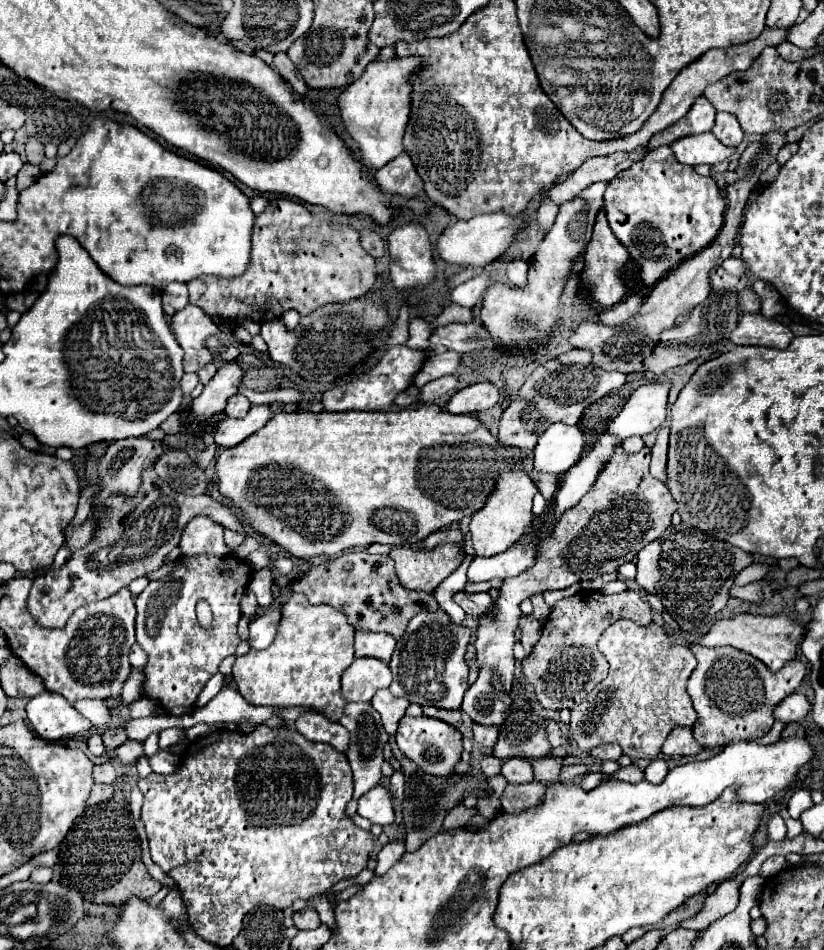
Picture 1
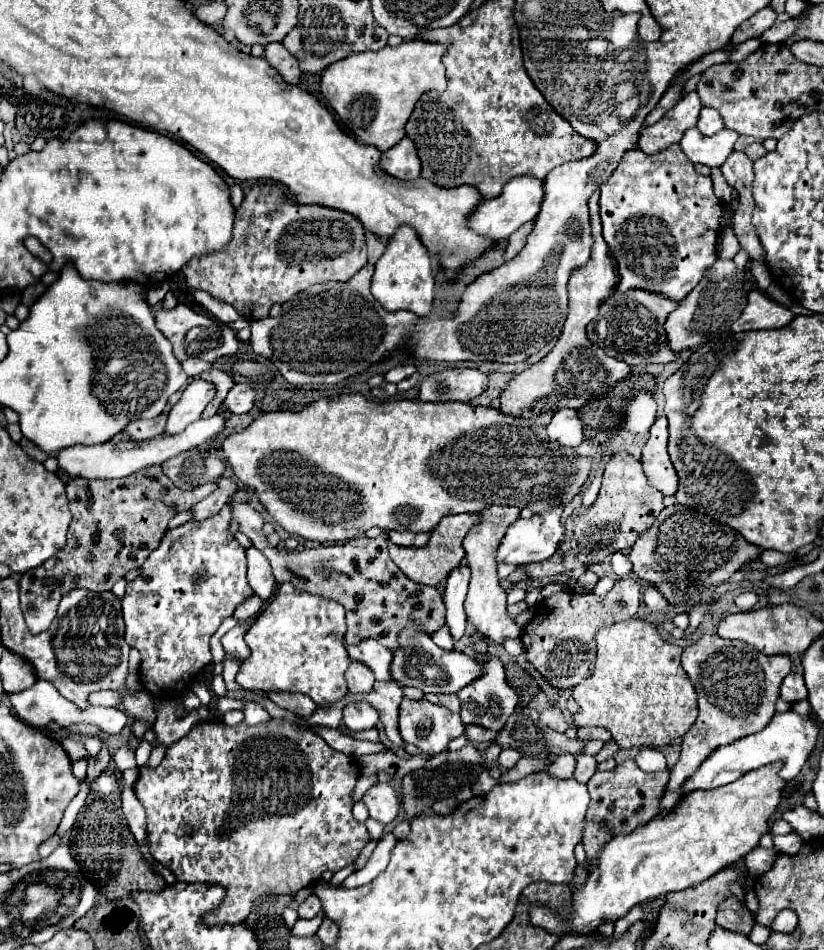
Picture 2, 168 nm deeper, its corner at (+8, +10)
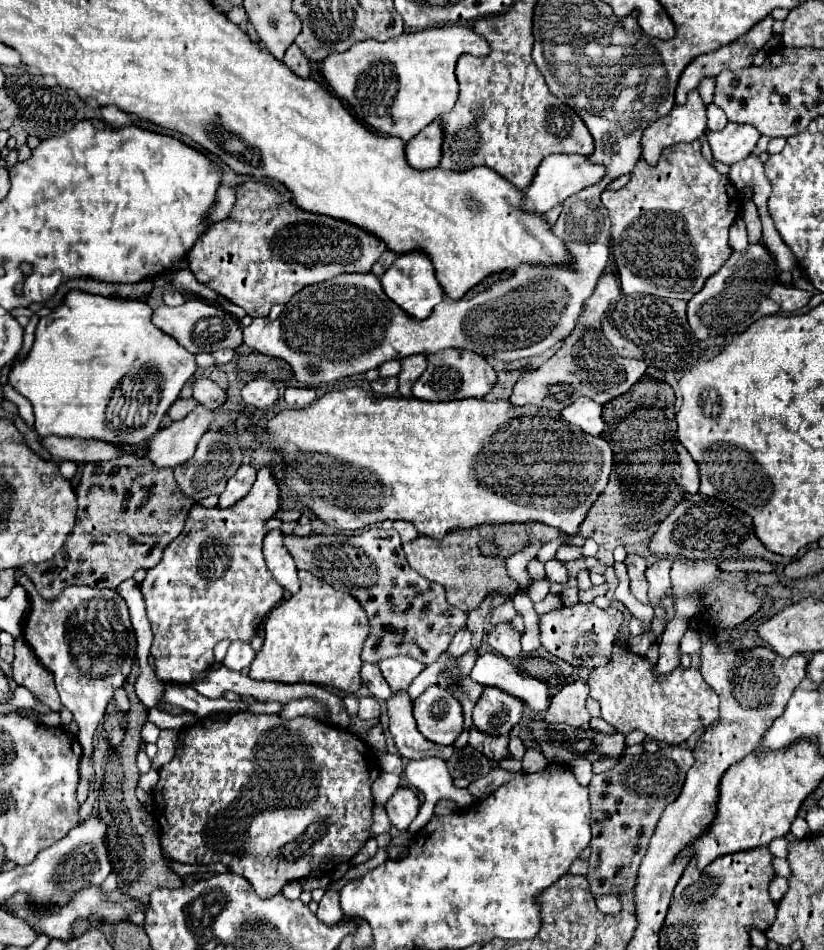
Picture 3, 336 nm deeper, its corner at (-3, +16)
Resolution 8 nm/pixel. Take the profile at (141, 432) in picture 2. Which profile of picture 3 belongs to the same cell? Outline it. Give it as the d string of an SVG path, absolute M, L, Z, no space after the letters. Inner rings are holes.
M193 396L187 398L187 400L179 398L179 400L169 408L169 418L171 418L171 420L183 420L189 412L195 410L195 406L197 406L197 400L195 400Z

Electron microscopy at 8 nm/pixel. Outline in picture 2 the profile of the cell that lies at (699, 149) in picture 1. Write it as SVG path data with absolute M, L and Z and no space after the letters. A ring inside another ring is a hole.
M688 128L680 140L680 148L692 162L720 168L732 154L736 140L738 134L734 130L720 130L714 136L704 136L698 128Z

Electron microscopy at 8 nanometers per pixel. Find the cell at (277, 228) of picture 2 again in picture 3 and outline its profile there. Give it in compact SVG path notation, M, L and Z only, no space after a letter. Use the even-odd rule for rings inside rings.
M243 182L235 188L235 196L237 200L231 214L223 222L213 224L195 242L195 248L191 248L189 252L187 266L201 284L215 290L229 302L241 306L251 318L269 316L271 306L287 304L299 290L303 290L309 284L319 284L339 274L371 272L371 266L385 252L385 244L379 238L343 220L303 212L293 202L283 200L279 192L275 192L271 186L263 182Z

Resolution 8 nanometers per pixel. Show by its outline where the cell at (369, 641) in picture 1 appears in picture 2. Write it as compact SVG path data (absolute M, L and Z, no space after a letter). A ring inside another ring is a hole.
M366 638L364 642L358 642L356 646L346 646L350 660L364 662L376 676L376 680L390 680L388 666L392 662L392 652L380 644L374 642L374 638Z

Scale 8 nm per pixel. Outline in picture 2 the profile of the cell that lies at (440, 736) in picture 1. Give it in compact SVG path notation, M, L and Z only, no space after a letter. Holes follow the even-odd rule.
M408 700L400 704L400 736L418 750L434 756L448 748L450 740L464 734L460 714L426 700Z

